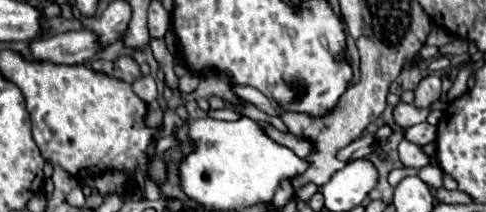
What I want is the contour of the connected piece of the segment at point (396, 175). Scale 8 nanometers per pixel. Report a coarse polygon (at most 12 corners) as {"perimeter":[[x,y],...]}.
{"perimeter":[[413,168],[393,169],[389,183],[395,187],[401,179],[418,175]]}

